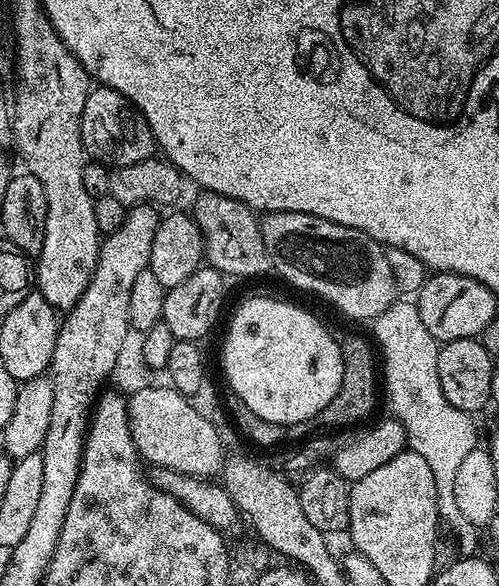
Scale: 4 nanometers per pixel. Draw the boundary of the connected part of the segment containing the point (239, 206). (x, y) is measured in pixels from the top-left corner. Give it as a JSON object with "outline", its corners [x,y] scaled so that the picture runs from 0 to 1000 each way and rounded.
{"outline":[[[399,331],[393,352],[381,357],[409,403],[409,437],[415,451],[439,466],[465,473],[521,473],[545,459],[545,439],[537,433],[533,415],[521,392],[523,372],[495,350],[461,340],[453,333]]]}

